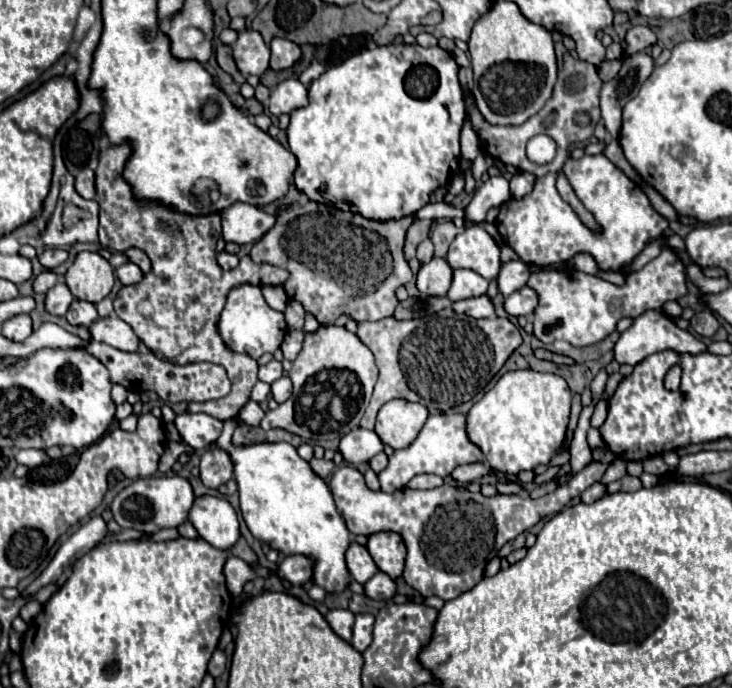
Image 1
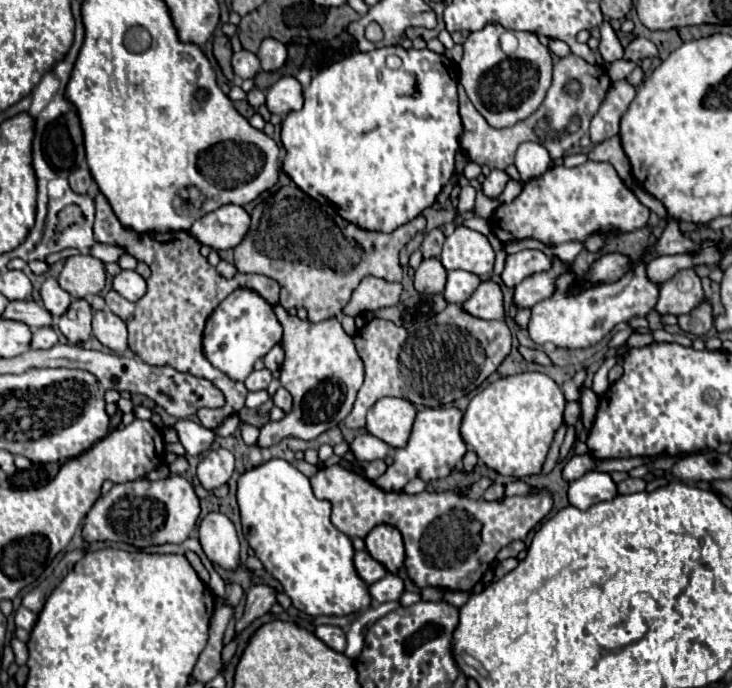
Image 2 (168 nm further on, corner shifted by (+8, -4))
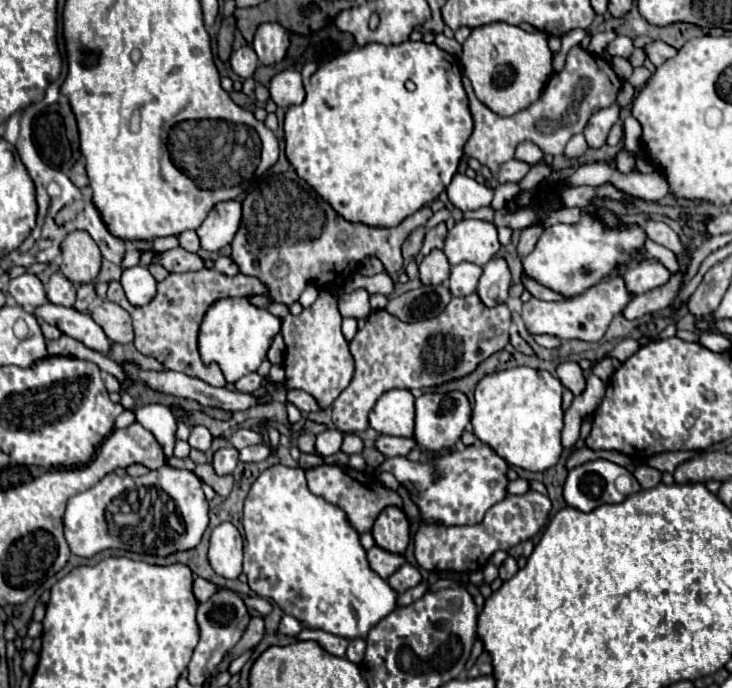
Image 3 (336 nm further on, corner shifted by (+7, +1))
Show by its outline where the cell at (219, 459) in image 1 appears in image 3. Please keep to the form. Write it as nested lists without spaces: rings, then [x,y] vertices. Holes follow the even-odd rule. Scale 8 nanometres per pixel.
[[[232,445],[218,449],[212,457],[212,467],[216,475],[230,475],[236,469],[236,463],[238,463],[238,451]]]

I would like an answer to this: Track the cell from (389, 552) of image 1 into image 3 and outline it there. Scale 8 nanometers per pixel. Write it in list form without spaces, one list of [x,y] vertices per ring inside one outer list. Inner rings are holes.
[[[386,507],[372,527],[372,537],[380,549],[402,555],[410,543],[410,525],[404,511],[400,507]]]

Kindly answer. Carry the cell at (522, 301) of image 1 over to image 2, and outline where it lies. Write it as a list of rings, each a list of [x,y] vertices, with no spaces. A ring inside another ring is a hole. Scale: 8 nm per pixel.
[[[551,258],[551,268],[543,272],[535,272],[527,276],[517,288],[515,288],[515,304],[519,308],[531,308],[537,302],[551,298],[555,292],[555,282],[561,274],[569,272],[569,264],[561,262],[559,258]]]

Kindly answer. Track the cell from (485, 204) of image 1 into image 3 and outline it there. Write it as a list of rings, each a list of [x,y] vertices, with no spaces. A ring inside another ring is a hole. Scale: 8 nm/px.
[[[518,159],[506,161],[506,165],[502,165],[502,167],[498,169],[498,173],[496,173],[496,181],[498,181],[500,185],[510,183],[510,181],[520,183],[522,177],[528,173],[528,169],[530,169],[530,165],[522,163],[522,161],[518,161]]]

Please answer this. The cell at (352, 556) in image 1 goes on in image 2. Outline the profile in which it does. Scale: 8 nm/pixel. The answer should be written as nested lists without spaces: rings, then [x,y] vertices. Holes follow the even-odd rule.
[[[355,552],[355,568],[357,568],[357,574],[367,582],[367,584],[373,584],[377,580],[381,580],[387,570],[381,562],[373,560],[369,552]]]

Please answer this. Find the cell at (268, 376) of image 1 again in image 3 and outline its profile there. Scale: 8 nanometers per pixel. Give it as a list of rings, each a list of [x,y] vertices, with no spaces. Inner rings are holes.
[[[248,373],[236,381],[236,389],[242,393],[252,393],[262,387],[262,381],[264,381],[264,377],[260,377],[258,373]]]

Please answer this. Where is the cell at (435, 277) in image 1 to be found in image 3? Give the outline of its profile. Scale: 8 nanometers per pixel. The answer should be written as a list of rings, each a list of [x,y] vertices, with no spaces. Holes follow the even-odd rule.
[[[434,249],[430,255],[426,255],[420,263],[420,281],[424,285],[440,285],[450,277],[450,265],[444,255],[444,251]]]

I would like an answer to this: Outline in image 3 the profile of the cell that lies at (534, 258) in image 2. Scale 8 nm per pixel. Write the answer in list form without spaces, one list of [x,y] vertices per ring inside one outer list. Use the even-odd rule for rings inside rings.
[[[534,225],[534,227],[528,227],[528,229],[522,231],[520,241],[518,241],[518,257],[520,257],[520,259],[524,259],[526,255],[532,253],[534,245],[538,243],[540,233],[542,233],[542,227],[540,227],[540,225]]]

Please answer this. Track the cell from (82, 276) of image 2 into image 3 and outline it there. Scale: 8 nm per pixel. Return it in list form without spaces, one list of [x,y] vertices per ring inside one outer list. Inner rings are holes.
[[[86,231],[70,233],[62,243],[62,265],[60,271],[74,283],[92,283],[102,265],[102,255],[94,239]]]

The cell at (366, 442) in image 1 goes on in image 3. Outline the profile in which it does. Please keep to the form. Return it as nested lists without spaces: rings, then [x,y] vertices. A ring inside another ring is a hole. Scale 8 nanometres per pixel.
[[[380,435],[374,445],[384,457],[398,457],[398,455],[408,455],[416,447],[416,441],[412,437],[406,439],[406,437]]]

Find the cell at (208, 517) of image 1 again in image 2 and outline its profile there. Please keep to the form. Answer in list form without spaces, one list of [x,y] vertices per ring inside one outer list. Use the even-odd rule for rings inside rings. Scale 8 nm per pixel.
[[[211,512],[203,518],[199,526],[199,542],[205,556],[223,570],[233,572],[241,566],[237,532],[233,522],[225,514]]]

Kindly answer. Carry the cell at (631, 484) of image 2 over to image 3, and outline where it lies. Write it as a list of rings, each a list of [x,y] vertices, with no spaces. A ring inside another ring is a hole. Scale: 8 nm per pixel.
[[[648,465],[636,467],[632,475],[636,477],[636,481],[640,483],[642,489],[650,489],[650,487],[658,485],[658,483],[660,483],[660,477],[662,477],[662,473],[660,473],[658,469],[652,469],[652,467],[648,467]]]

